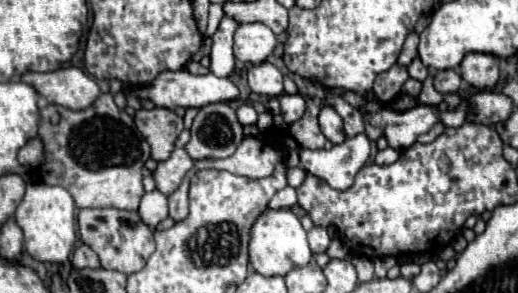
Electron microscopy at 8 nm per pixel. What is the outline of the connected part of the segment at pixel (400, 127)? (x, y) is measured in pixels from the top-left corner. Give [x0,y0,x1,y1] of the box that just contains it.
[362,92,440,152]

